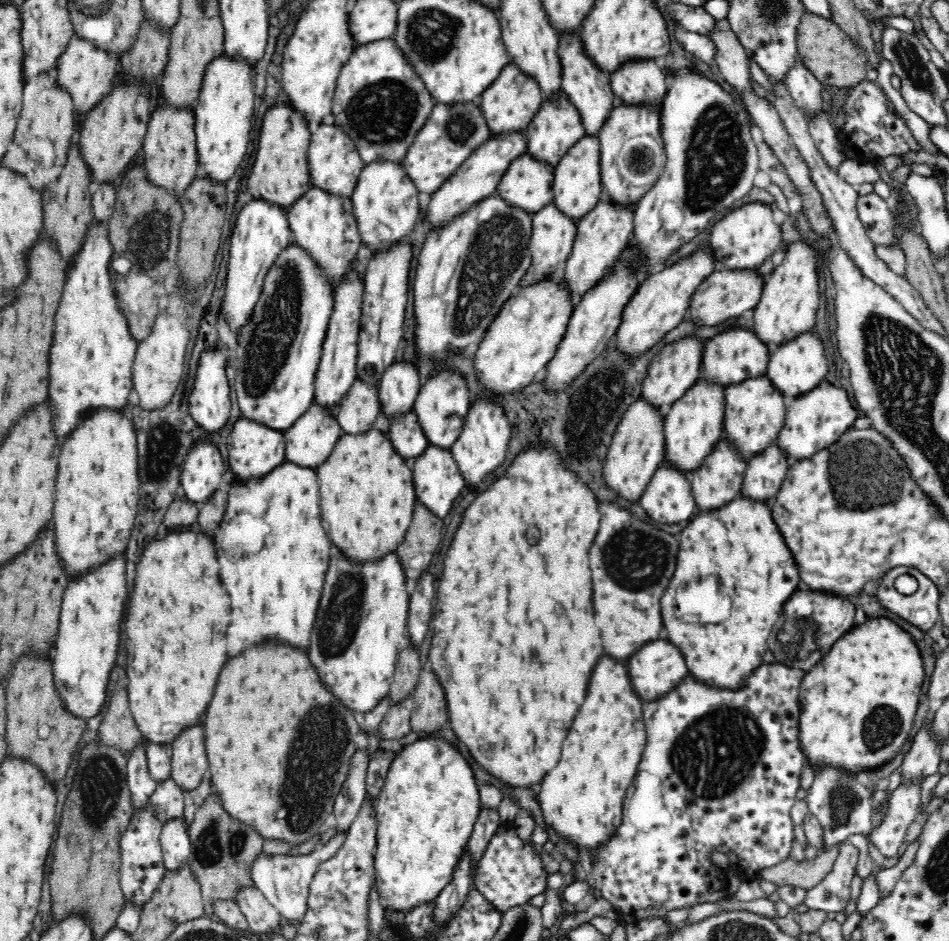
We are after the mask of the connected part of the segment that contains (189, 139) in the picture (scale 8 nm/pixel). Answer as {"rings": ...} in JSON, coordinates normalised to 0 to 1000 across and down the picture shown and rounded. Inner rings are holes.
{"rings":[[[177,113],[164,116],[159,122],[148,172],[152,180],[152,191],[156,192],[160,200],[173,201],[177,207],[190,210],[209,188],[202,119],[185,118]]]}

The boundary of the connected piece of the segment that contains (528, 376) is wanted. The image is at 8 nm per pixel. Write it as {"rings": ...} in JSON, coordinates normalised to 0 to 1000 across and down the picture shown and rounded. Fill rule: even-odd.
{"rings":[[[582,299],[548,306],[529,324],[498,378],[499,400],[512,417],[518,417],[519,425],[552,417],[570,402],[594,358],[603,330],[592,303]]]}

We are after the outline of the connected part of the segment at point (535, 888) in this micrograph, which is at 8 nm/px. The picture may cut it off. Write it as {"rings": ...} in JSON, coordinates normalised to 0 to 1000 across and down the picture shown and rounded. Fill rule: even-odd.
{"rings":[[[540,879],[524,885],[514,897],[514,905],[505,916],[502,946],[521,967],[533,971],[537,966],[554,962],[556,957],[574,946],[577,929],[572,925],[570,913],[563,900],[545,889]]]}

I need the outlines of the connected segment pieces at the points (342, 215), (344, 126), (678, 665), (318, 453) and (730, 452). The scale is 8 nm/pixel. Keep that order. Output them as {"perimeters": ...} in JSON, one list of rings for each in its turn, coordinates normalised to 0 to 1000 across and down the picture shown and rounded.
{"perimeters":[[[[329,200],[301,224],[301,231],[306,241],[307,259],[329,275],[329,282],[333,282],[333,286],[337,287],[337,294],[341,294],[341,299],[346,301],[350,315],[354,315],[353,310],[357,304],[366,299],[373,288],[375,270],[381,261],[370,214],[362,214]]],[[[407,41],[375,51],[361,70],[351,99],[349,130],[371,150],[384,176],[407,171],[421,175],[443,138],[450,132],[457,114],[455,103],[447,96],[443,83],[434,79],[434,72],[426,65],[424,56],[417,51],[417,46],[414,41]]],[[[685,682],[660,706],[668,735],[679,746],[691,746],[708,735],[723,718],[723,706],[706,682]]],[[[330,429],[328,435],[298,462],[301,469],[301,491],[318,499],[333,502],[333,499],[337,498],[337,495],[341,495],[341,491],[346,491],[344,485],[349,485],[353,477],[353,472],[362,461],[358,458],[358,452],[354,448],[353,443],[346,441],[344,437],[337,437],[337,433]]],[[[763,468],[754,473],[750,482],[747,482],[744,488],[742,495],[738,495],[738,498],[733,499],[732,503],[721,504],[727,513],[727,519],[729,519],[729,527],[733,531],[736,546],[752,544],[752,542],[759,542],[761,538],[769,536],[781,523],[780,519],[787,495],[782,486],[778,485],[778,481],[767,473],[767,469]]]]}

